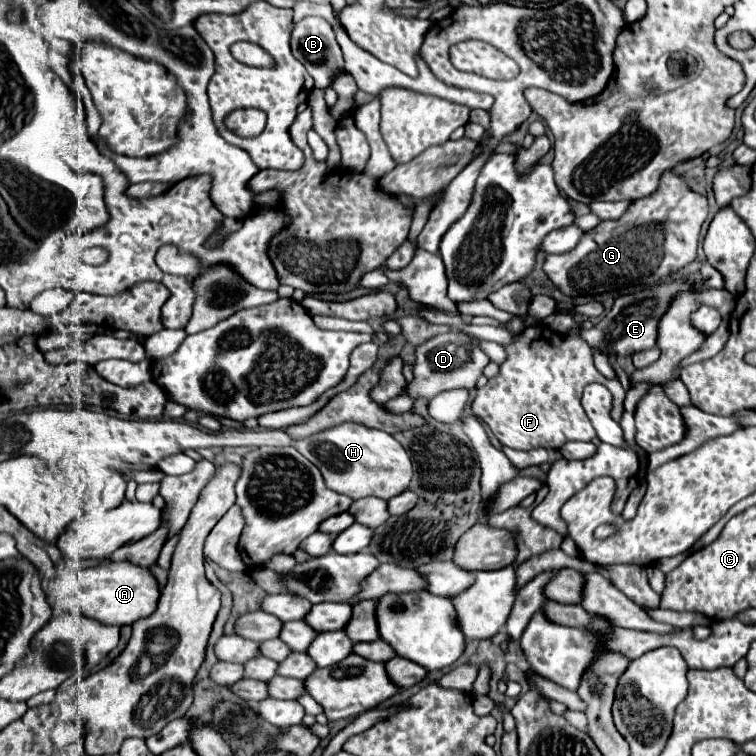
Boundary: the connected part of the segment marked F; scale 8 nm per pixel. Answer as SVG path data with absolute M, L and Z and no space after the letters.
M541 326L527 328L517 342L505 348L509 358L501 364L499 376L491 378L483 388L477 388L473 414L491 428L501 446L515 450L559 450L565 442L571 440L593 440L593 426L581 406L583 388L591 382L607 386L607 390L613 394L611 418L615 422L621 420L625 388L617 378L609 380L597 372L593 366L591 346L577 336L577 330L571 330L565 336L547 332L549 330Z

